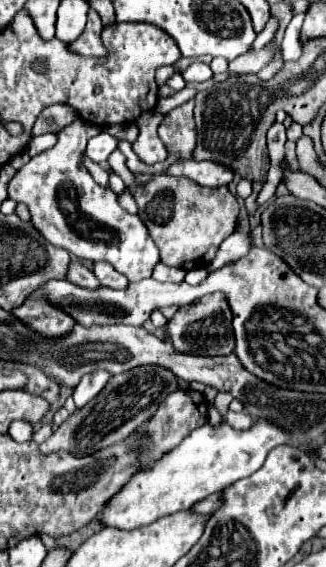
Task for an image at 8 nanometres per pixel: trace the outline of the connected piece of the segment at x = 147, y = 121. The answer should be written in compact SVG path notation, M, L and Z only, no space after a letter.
M143 114L143 116L137 118L139 138L133 144L133 150L147 164L163 162L167 158L167 150L157 136L159 122L161 122L161 118L157 114Z

